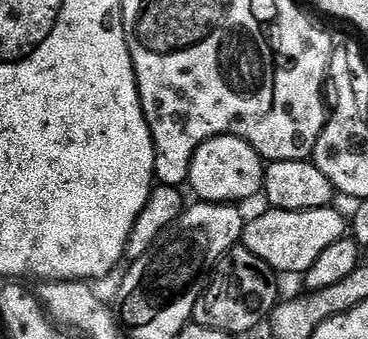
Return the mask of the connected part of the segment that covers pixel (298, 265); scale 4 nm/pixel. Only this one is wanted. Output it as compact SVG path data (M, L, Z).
M337 207L317 208L293 212L283 208L270 208L255 220L247 219L242 229L241 247L247 248L256 258L268 262L275 273L298 272L304 274L332 246L332 242L343 239L348 232L348 220L337 212Z

